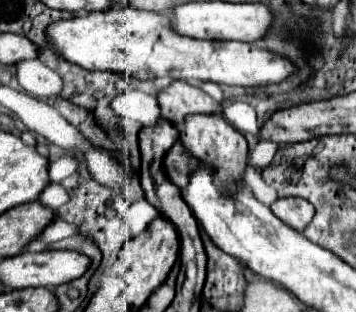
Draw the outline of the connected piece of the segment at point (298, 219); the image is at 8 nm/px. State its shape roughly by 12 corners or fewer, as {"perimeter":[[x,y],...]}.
{"perimeter":[[279,198],[271,210],[303,232],[315,208],[303,198]]}

